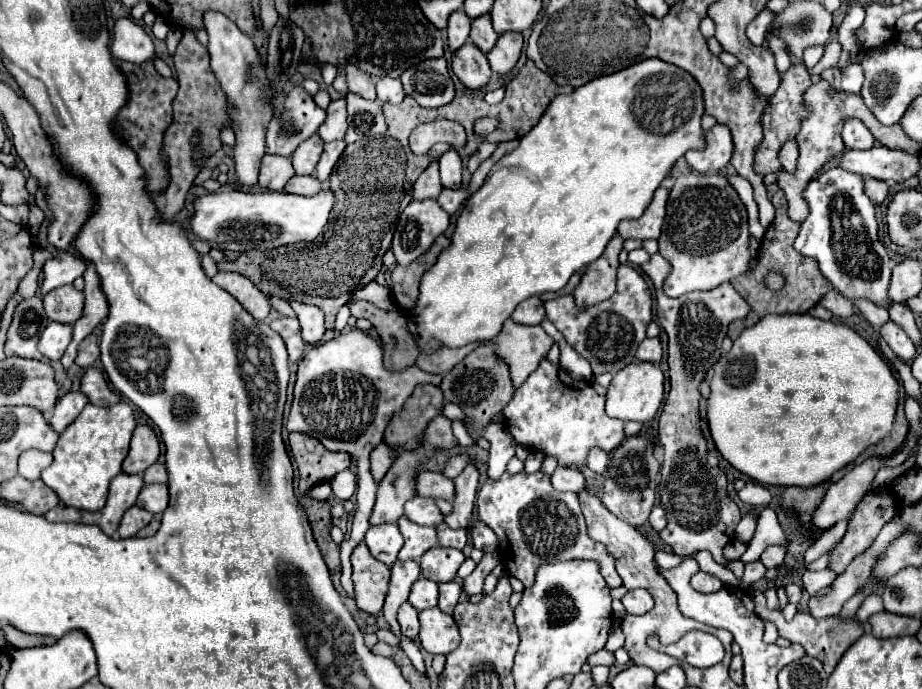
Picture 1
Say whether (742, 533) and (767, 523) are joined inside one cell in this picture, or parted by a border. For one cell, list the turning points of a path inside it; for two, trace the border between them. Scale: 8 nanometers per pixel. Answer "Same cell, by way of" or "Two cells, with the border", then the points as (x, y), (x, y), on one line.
Two cells, with the border (747, 544), (749, 543), (749, 541), (751, 541), (753, 535), (755, 534), (758, 516)

